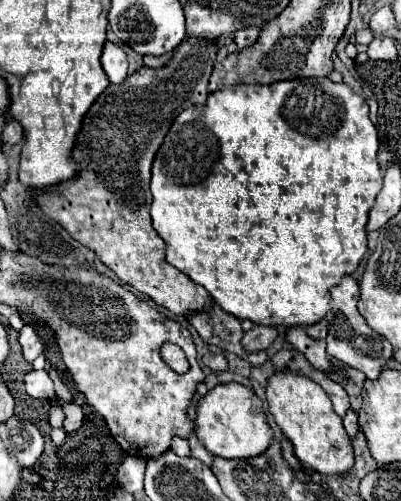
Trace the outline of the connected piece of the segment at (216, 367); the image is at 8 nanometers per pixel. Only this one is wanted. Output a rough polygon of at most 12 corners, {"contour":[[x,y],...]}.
{"contour":[[205,354],[203,362],[213,372],[227,370],[227,358],[219,354]]}

